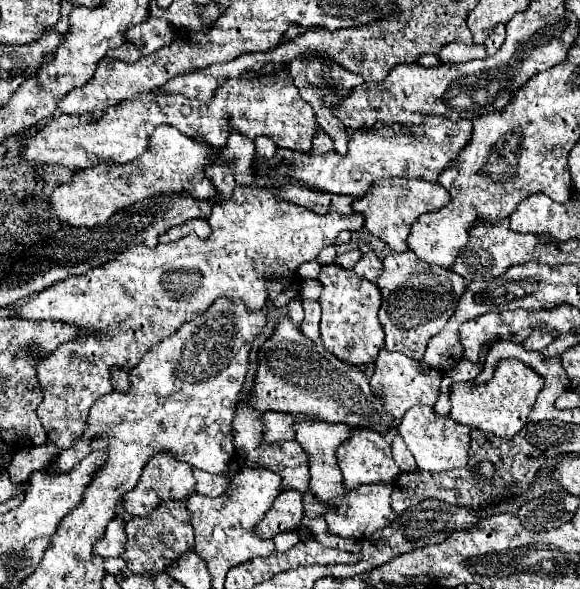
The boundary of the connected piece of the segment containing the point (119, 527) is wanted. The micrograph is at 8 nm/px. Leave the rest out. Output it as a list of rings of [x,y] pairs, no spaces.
[[[114,517],[108,527],[104,537],[96,543],[94,547],[94,555],[102,557],[102,559],[110,559],[110,557],[120,557],[124,553],[124,545],[126,545],[126,531],[124,531],[124,521]]]

